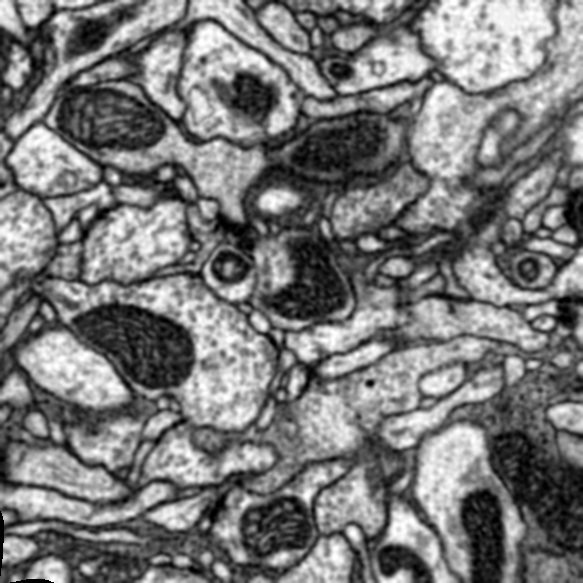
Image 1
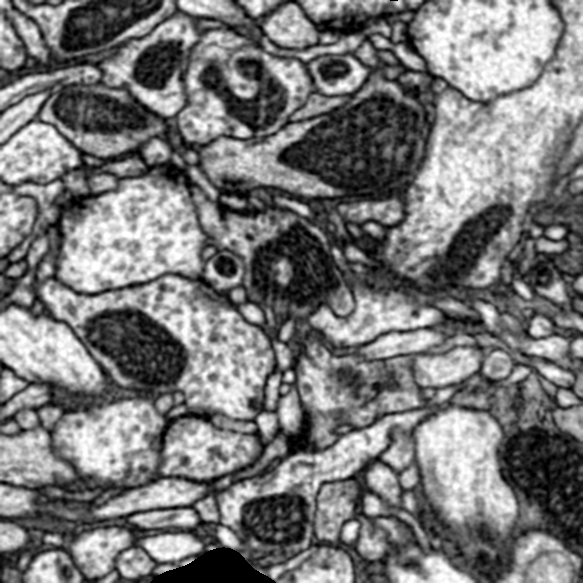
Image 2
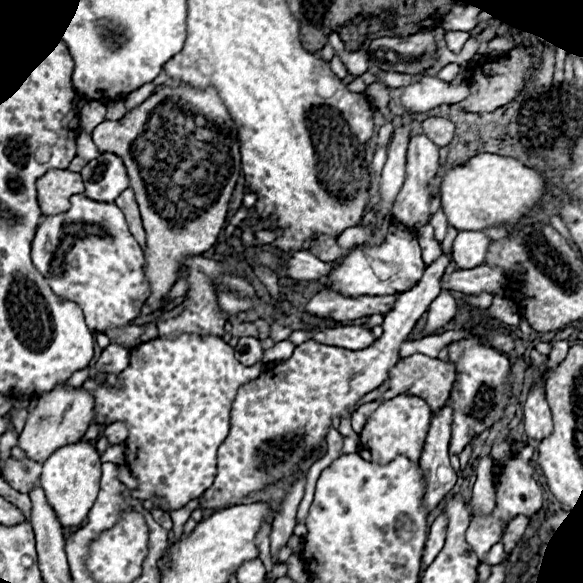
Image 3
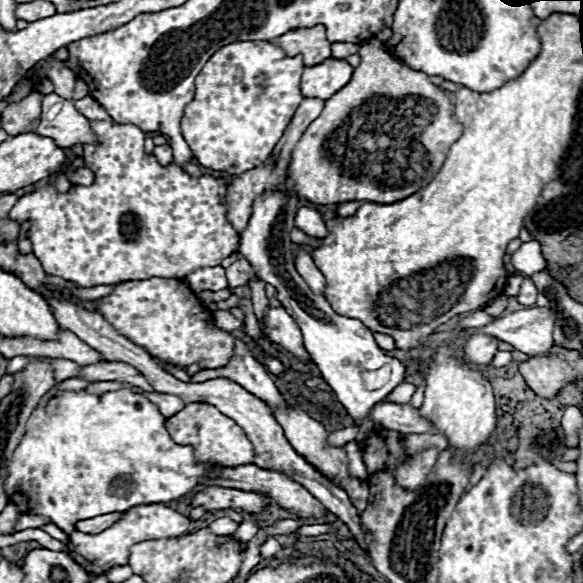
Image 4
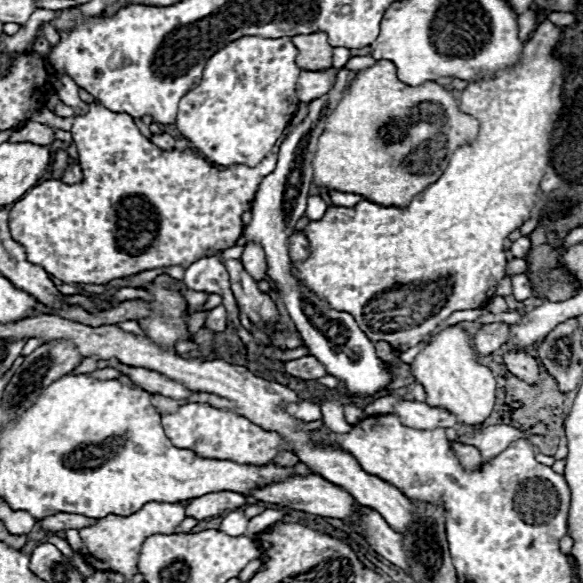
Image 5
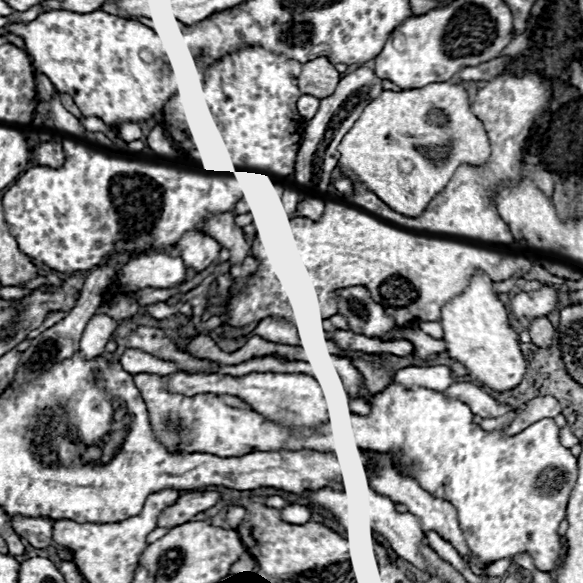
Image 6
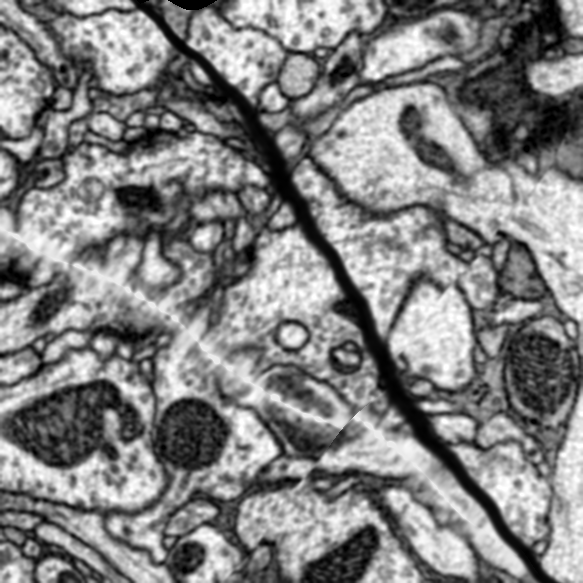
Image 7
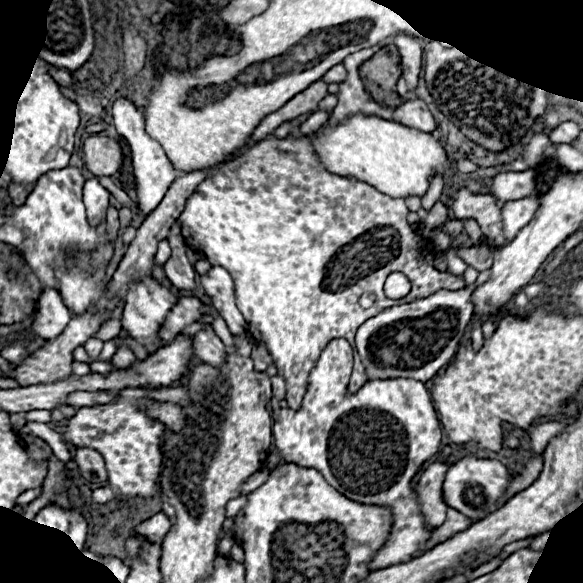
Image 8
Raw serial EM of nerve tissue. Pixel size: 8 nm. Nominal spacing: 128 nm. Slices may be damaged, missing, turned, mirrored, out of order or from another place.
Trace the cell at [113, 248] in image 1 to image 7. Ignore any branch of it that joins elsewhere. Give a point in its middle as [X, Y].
[147, 187]

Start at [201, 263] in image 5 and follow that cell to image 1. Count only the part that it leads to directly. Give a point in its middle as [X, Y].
[231, 274]

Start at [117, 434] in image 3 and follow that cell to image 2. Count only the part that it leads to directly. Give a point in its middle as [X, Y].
[99, 183]

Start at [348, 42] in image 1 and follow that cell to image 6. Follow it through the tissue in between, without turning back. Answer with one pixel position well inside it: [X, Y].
[432, 128]

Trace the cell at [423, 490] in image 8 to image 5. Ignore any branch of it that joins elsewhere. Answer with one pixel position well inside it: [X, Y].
[213, 504]

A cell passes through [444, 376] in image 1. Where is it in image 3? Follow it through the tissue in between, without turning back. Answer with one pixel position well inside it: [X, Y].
[413, 205]

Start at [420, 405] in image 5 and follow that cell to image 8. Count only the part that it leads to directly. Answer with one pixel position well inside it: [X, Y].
[504, 187]

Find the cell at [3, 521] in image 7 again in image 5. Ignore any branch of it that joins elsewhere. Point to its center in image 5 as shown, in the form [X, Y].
[59, 522]

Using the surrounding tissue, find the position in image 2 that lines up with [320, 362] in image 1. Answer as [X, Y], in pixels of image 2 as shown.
[317, 364]

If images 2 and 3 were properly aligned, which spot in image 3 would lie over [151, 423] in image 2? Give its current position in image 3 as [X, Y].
[354, 471]

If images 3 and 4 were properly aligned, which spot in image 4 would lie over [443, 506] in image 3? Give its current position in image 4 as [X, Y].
[155, 513]

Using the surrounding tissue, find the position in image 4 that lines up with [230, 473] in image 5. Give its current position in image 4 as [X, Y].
[232, 469]

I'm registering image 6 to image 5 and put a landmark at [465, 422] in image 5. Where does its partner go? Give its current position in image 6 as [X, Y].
[491, 406]

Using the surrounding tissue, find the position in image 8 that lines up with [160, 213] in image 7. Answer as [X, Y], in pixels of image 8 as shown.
[182, 392]

